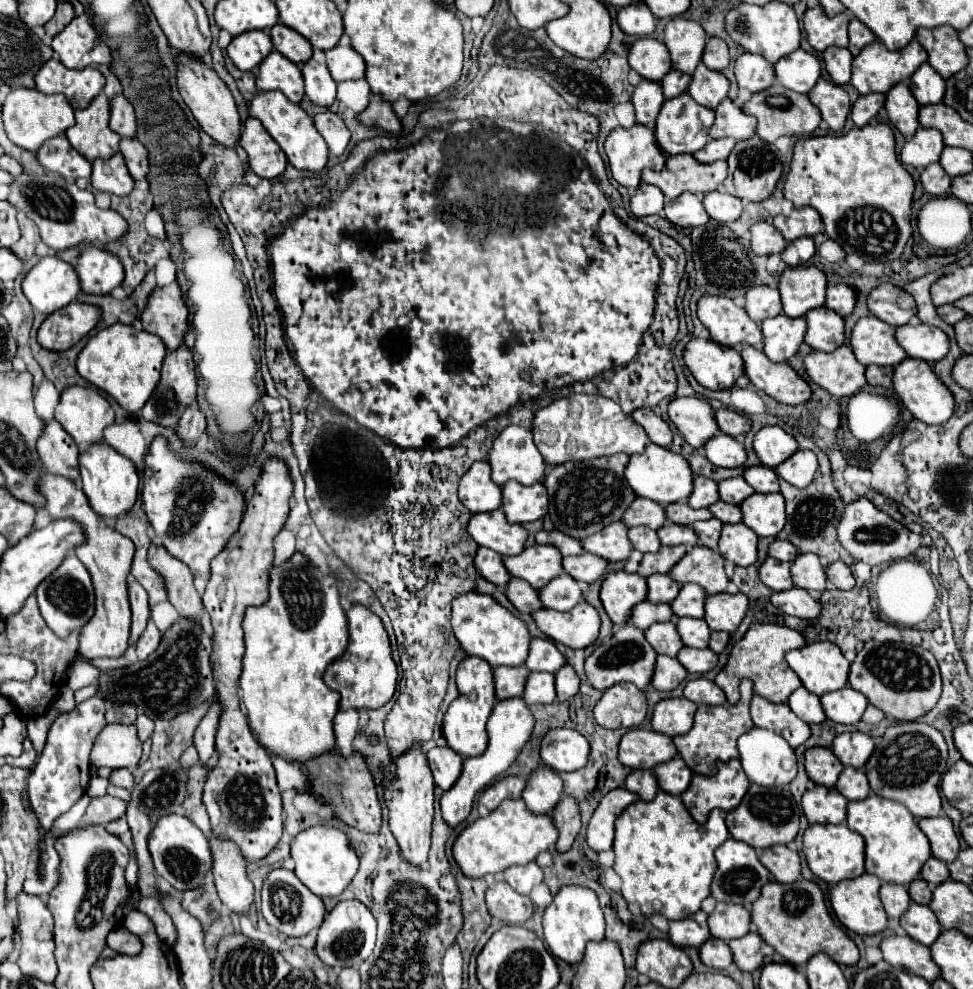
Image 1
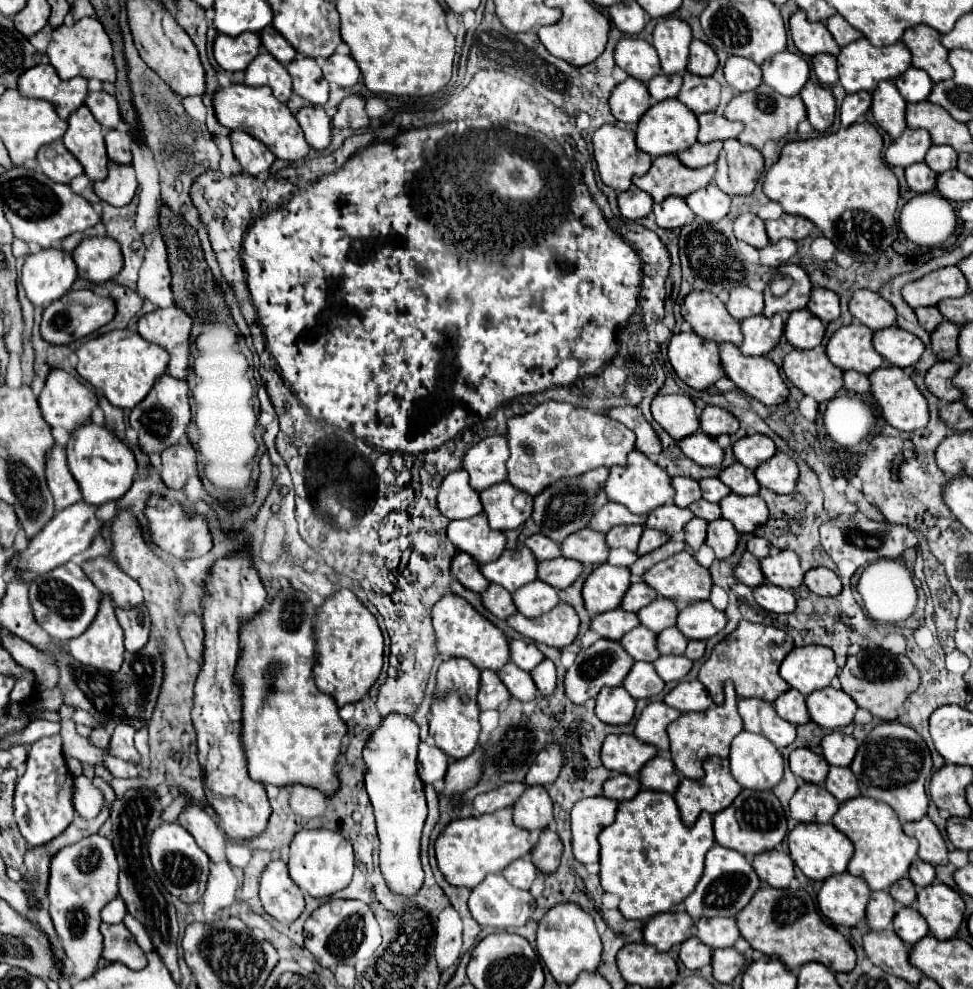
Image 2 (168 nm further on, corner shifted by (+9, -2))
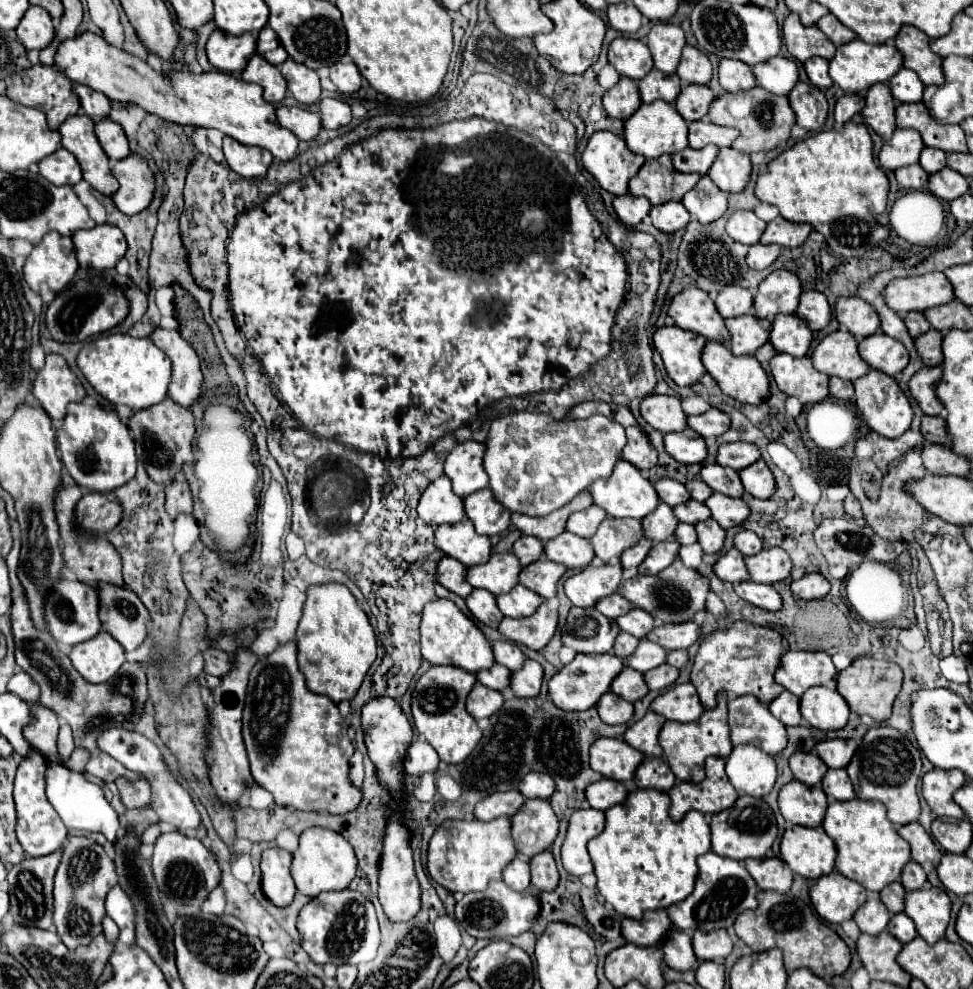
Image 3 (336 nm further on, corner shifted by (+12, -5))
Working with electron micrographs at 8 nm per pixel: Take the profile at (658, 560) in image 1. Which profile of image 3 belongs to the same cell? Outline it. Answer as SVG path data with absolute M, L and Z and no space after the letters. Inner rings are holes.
M674 538L656 542L650 548L646 560L638 566L638 572L640 574L658 574L660 570L664 570L666 566L670 566L674 562L674 558L678 556L678 548L680 548L680 544Z

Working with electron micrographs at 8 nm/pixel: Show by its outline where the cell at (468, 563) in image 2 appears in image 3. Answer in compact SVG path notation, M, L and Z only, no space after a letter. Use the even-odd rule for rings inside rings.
M444 556L444 558L438 560L436 580L446 590L450 590L450 592L454 592L462 598L466 598L472 592L472 586L468 586L468 582L466 582L466 568L450 556Z

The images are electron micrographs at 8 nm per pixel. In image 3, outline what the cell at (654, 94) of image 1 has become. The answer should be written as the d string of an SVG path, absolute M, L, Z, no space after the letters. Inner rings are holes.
M620 78L618 84L604 94L604 108L612 118L626 120L640 108L640 104L642 100L638 94L638 86L630 78Z

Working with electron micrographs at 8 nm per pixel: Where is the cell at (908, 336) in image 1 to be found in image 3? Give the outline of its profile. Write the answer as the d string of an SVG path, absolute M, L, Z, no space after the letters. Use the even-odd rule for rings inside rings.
M872 334L858 342L858 354L868 362L870 368L880 370L888 376L896 376L908 364L908 350L886 334Z

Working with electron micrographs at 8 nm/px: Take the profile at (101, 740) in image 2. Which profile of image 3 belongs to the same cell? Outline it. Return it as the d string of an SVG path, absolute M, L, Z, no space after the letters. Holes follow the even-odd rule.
M76 748L76 750L70 754L70 758L68 758L68 762L66 762L66 768L70 768L72 772L84 772L86 762L88 762L88 754L86 754L86 752L80 754L80 750Z

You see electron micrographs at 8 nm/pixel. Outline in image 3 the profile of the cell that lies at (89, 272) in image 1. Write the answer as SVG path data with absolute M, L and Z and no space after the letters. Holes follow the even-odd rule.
M102 224L90 230L76 230L72 240L82 268L114 268L116 262L126 254L126 240L118 226Z

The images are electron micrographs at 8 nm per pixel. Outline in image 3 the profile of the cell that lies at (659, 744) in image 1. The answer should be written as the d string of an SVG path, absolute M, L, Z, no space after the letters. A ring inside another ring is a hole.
M598 738L590 746L590 768L604 778L622 782L628 791L637 788L634 776L644 754L620 738Z

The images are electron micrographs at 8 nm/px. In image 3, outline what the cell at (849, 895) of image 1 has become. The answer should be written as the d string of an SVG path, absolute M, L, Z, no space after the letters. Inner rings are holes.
M834 870L810 886L810 902L822 920L840 924L866 902L866 888Z

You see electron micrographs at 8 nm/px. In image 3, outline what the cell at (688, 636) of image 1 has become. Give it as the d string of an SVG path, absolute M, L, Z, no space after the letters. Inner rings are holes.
M640 640L638 648L634 650L634 654L630 658L624 658L622 660L624 666L628 668L634 668L638 672L648 672L660 664L666 662L666 650L654 642L646 642L646 640Z

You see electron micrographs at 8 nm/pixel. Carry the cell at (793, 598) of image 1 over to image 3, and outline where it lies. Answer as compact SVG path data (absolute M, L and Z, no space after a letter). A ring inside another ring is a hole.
M746 580L746 582L736 584L734 592L742 600L746 600L762 610L780 610L782 608L782 598L770 584L756 584L752 580Z

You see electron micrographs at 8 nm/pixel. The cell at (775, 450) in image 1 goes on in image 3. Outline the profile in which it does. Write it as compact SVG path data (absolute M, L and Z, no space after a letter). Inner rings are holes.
M732 442L732 444L720 444L716 462L734 470L742 470L750 464L754 464L760 458L760 450L754 444L748 442Z

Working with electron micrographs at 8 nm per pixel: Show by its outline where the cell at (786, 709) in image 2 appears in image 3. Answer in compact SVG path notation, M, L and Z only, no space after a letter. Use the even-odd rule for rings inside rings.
M784 690L774 702L768 704L768 708L784 726L798 726L802 720L800 710L798 710L798 702L800 702L798 696Z

